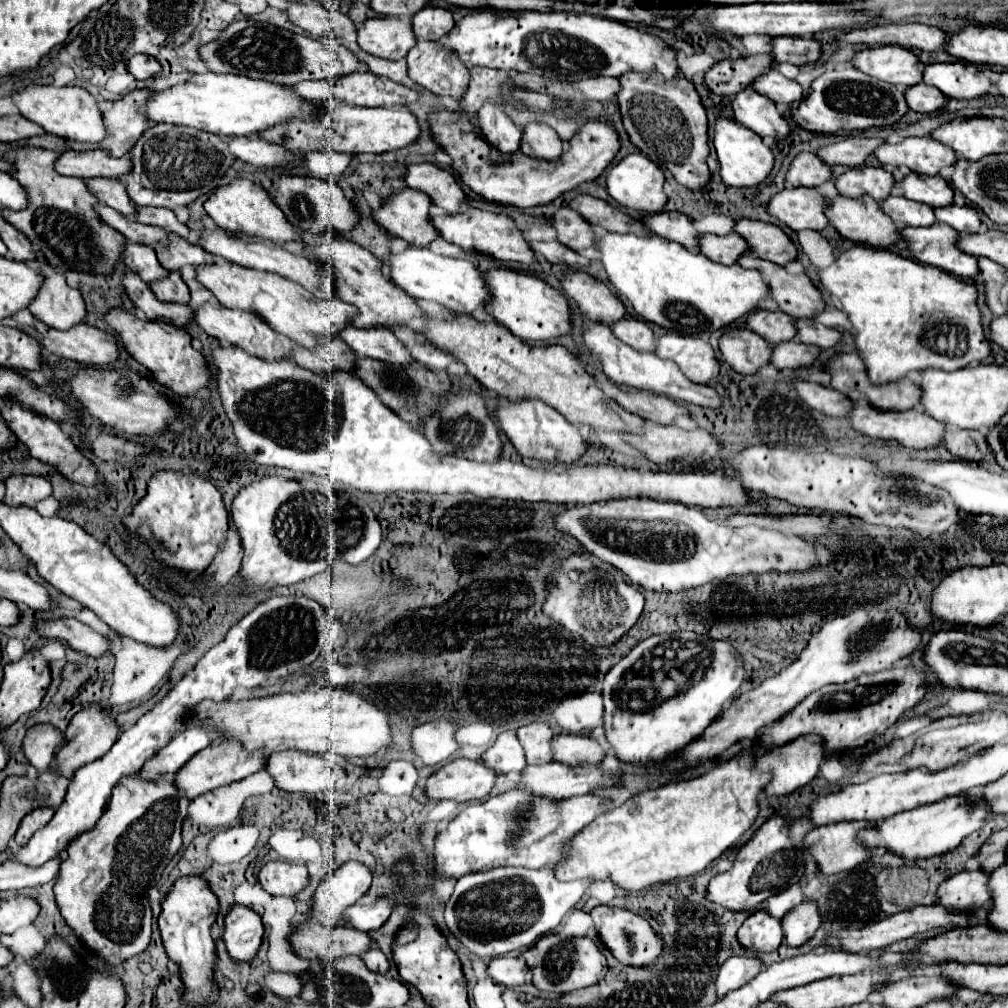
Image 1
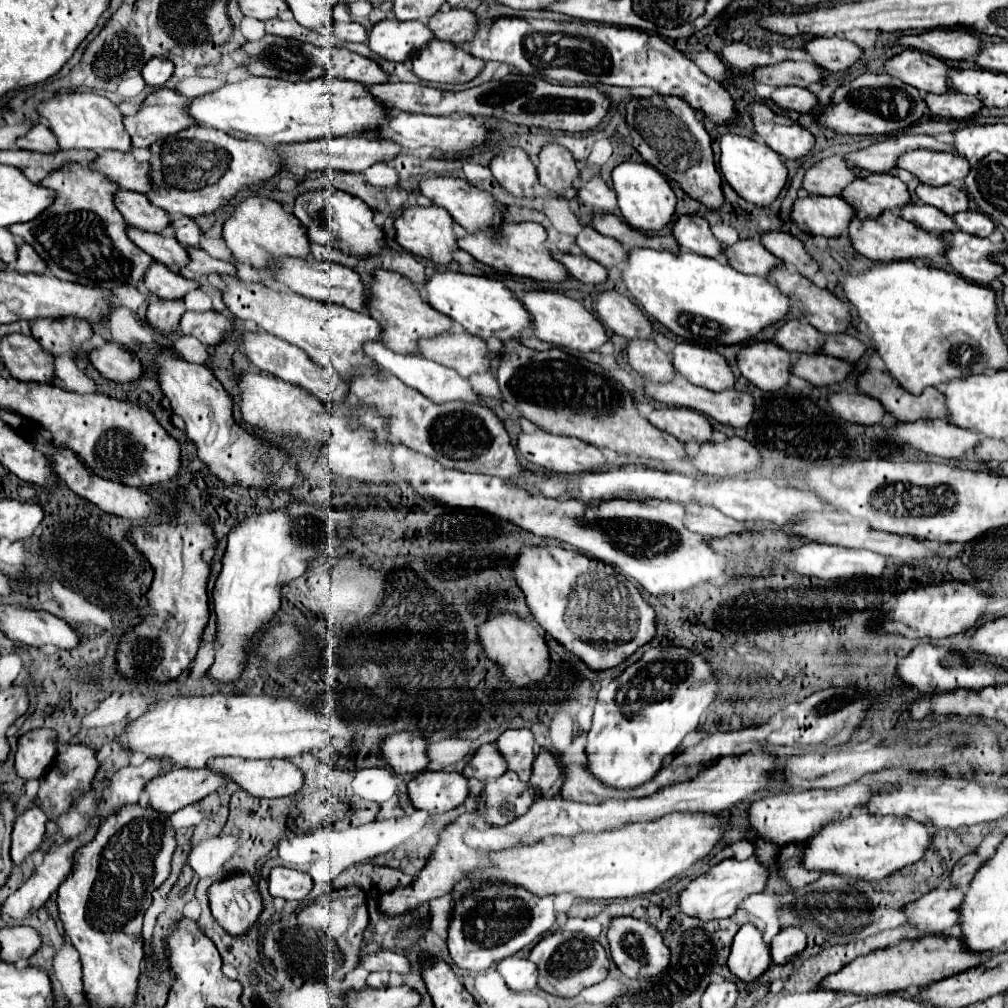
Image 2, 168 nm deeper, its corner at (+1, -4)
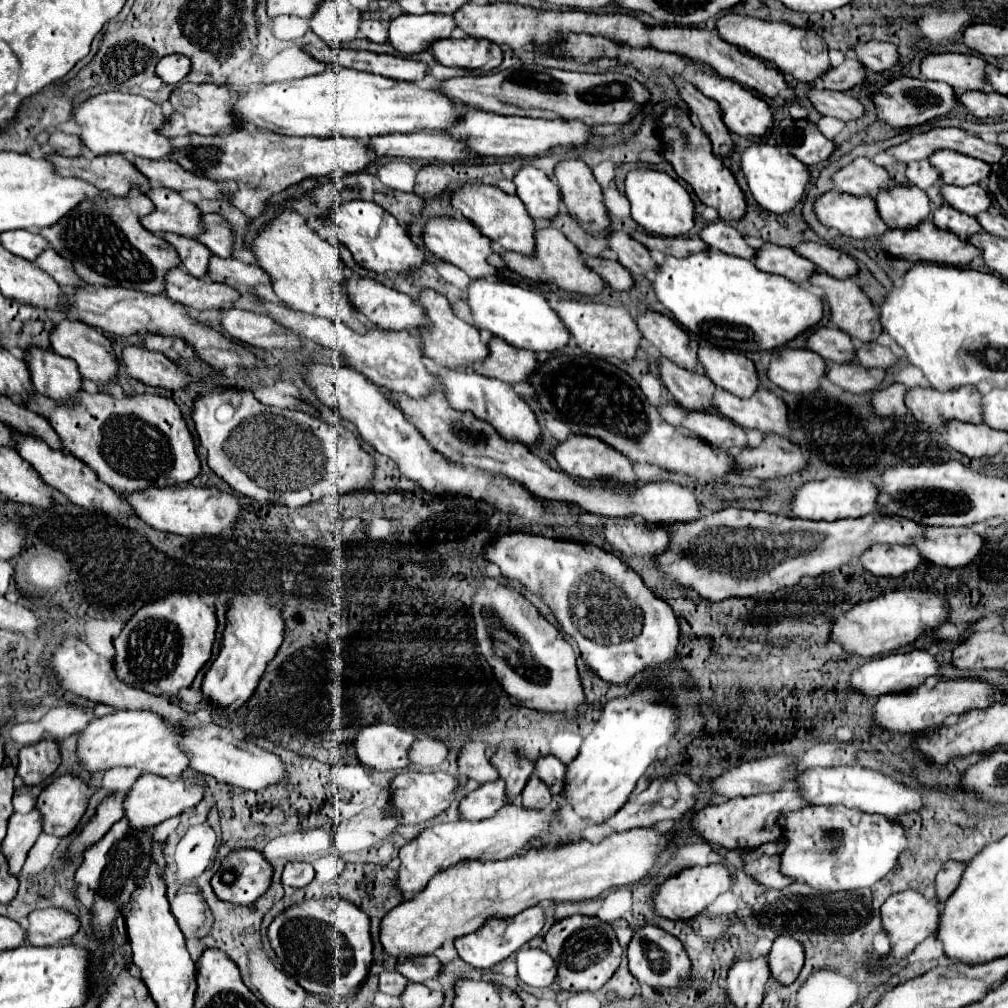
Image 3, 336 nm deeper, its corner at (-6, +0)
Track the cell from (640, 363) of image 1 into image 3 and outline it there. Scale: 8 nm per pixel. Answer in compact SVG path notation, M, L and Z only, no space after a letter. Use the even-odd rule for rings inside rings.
M719 388L713 402L715 410L741 428L755 428L777 436L787 434L787 406L767 388L759 388L751 398L739 398Z

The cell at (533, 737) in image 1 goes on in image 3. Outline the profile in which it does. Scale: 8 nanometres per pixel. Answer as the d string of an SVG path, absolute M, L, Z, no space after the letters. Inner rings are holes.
M503 746L491 756L491 764L497 768L499 776L505 780L507 798L509 798L509 802L513 802L525 788L531 772L533 772L533 766L531 766L533 762L527 758L515 756L509 750L509 746Z

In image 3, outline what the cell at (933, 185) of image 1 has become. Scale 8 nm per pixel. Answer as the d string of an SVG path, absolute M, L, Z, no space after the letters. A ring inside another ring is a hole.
M943 184L941 192L943 192L943 198L949 202L949 206L971 216L977 216L979 212L985 212L991 208L991 198L979 184L965 186L965 188Z

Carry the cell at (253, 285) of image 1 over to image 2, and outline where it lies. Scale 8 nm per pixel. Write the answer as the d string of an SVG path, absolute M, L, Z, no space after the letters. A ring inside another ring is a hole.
M222 276L224 284L226 284L226 290L222 292L222 298L224 298L224 304L228 306L228 310L240 318L240 320L250 320L254 322L260 330L268 332L268 334L274 334L274 336L280 336L284 340L288 340L290 344L302 348L312 362L324 366L324 368L334 368L340 376L352 376L352 370L356 370L358 366L366 366L366 364L374 364L364 352L362 352L362 346L366 342L374 342L374 340L380 340L380 324L368 316L368 312L354 312L354 310L348 310L344 306L334 306L334 304L324 304L320 300L310 300L310 298L304 298L300 294L288 294L288 292L282 292L282 290L272 290L270 286L258 282L244 282L240 278L234 278L234 276Z

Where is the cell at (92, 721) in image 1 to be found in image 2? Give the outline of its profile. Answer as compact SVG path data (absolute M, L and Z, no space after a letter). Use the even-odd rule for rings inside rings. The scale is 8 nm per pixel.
M68 744L64 748L64 752L60 752L56 756L56 762L50 766L46 776L40 780L36 804L40 804L40 808L44 808L44 812L50 816L50 820L64 814L68 810L68 806L72 804L72 800L90 788L90 782L94 780L98 766L100 766L100 762L96 758L96 750L92 750L84 744Z

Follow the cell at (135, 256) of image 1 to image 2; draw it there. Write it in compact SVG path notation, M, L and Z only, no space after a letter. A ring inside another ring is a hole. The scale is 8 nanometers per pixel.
M160 262L150 264L150 268L146 270L146 274L144 274L144 278L142 278L142 284L144 284L152 294L156 294L158 298L164 298L164 300L184 298L186 292L198 288L198 282L186 280L184 276L174 274L172 270L168 270L168 268L166 268L164 264L160 264Z

